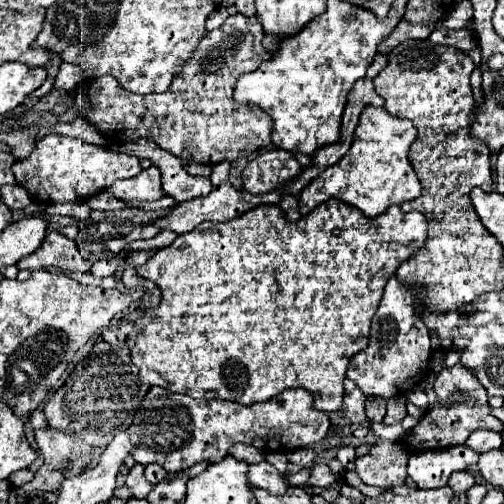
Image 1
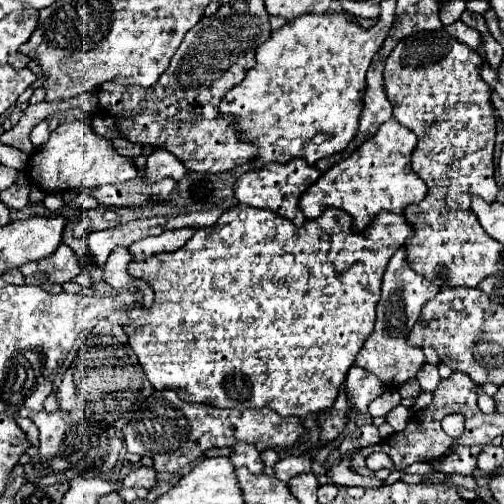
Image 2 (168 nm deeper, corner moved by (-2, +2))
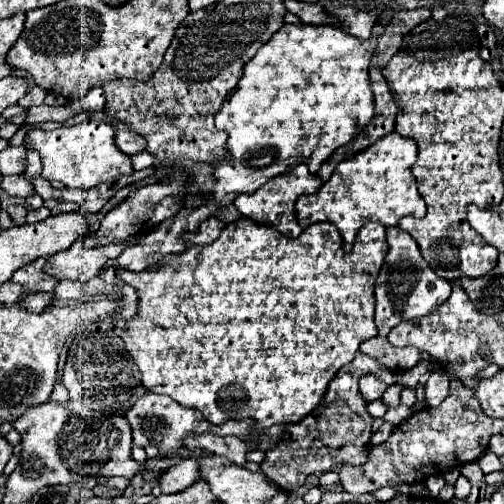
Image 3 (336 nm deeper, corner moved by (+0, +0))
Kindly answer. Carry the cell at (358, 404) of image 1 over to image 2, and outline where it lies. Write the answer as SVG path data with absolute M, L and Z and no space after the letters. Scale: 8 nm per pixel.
M352 366L346 376L348 384L348 398L354 406L354 412L368 412L368 404L386 392L386 386L380 378L374 374L368 374L368 370L362 370L360 366Z

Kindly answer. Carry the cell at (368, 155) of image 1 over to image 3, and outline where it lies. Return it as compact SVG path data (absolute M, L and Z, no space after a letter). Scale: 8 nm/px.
M390 132L390 136L382 136L370 148L354 154L352 158L342 160L334 174L324 186L310 196L300 196L296 200L296 216L298 222L332 222L338 226L346 248L354 244L358 230L366 222L380 222L384 226L396 226L402 216L418 216L426 214L424 198L416 188L416 178L412 176L410 166L416 162L418 146L412 138L404 138L398 132Z

